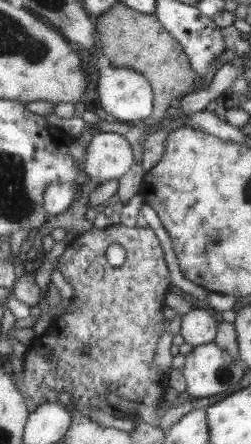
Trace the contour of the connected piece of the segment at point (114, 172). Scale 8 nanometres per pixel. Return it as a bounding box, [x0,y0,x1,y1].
[84,132,132,184]

